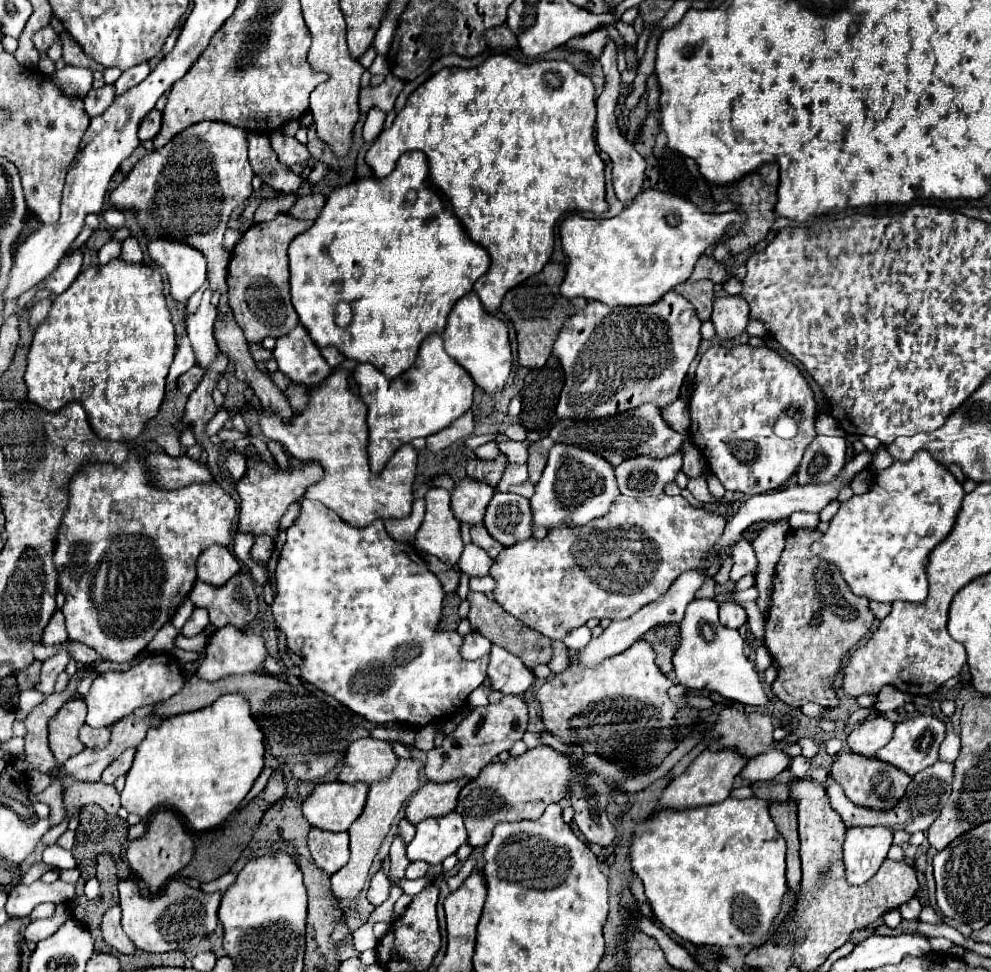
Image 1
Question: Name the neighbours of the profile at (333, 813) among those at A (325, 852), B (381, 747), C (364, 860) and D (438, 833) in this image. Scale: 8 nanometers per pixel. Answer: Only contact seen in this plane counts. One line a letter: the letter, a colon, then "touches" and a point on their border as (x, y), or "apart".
A: touches (328, 830)
B: touches (354, 782)
C: touches (362, 810)
D: apart

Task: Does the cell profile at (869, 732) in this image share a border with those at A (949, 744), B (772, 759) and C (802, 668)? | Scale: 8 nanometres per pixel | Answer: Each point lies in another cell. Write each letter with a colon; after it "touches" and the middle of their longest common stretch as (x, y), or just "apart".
A: apart
B: apart
C: apart

